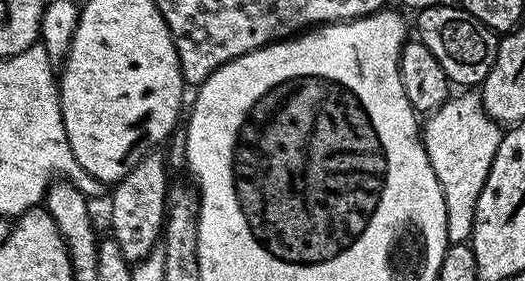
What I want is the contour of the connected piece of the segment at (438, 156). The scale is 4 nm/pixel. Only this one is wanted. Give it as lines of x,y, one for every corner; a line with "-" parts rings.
478,93
457,94
448,97
447,103
426,119
421,130
429,163
433,166
433,172
445,196
445,208
448,210
447,242
451,244
467,242
471,237
471,230
475,226
477,200
481,196
481,188
489,176
493,160
497,156
499,141
504,135
500,123
483,110

